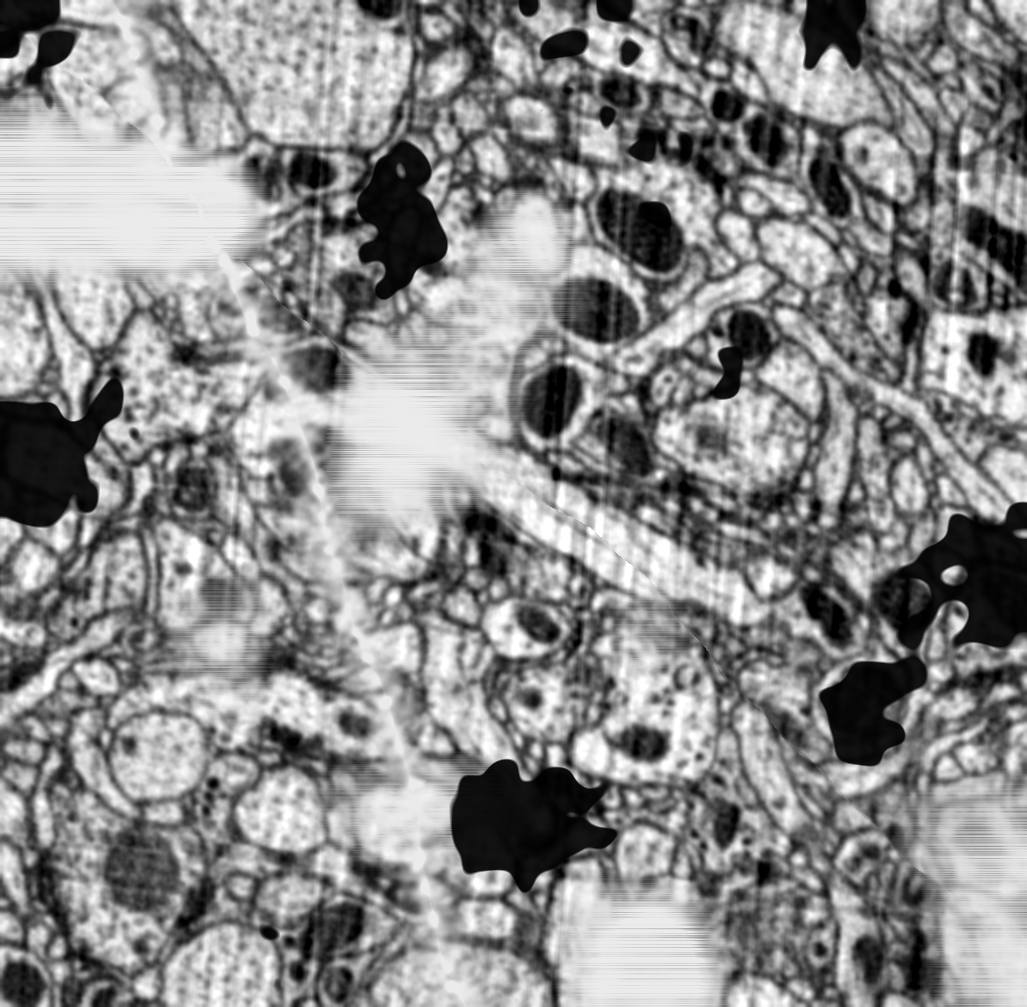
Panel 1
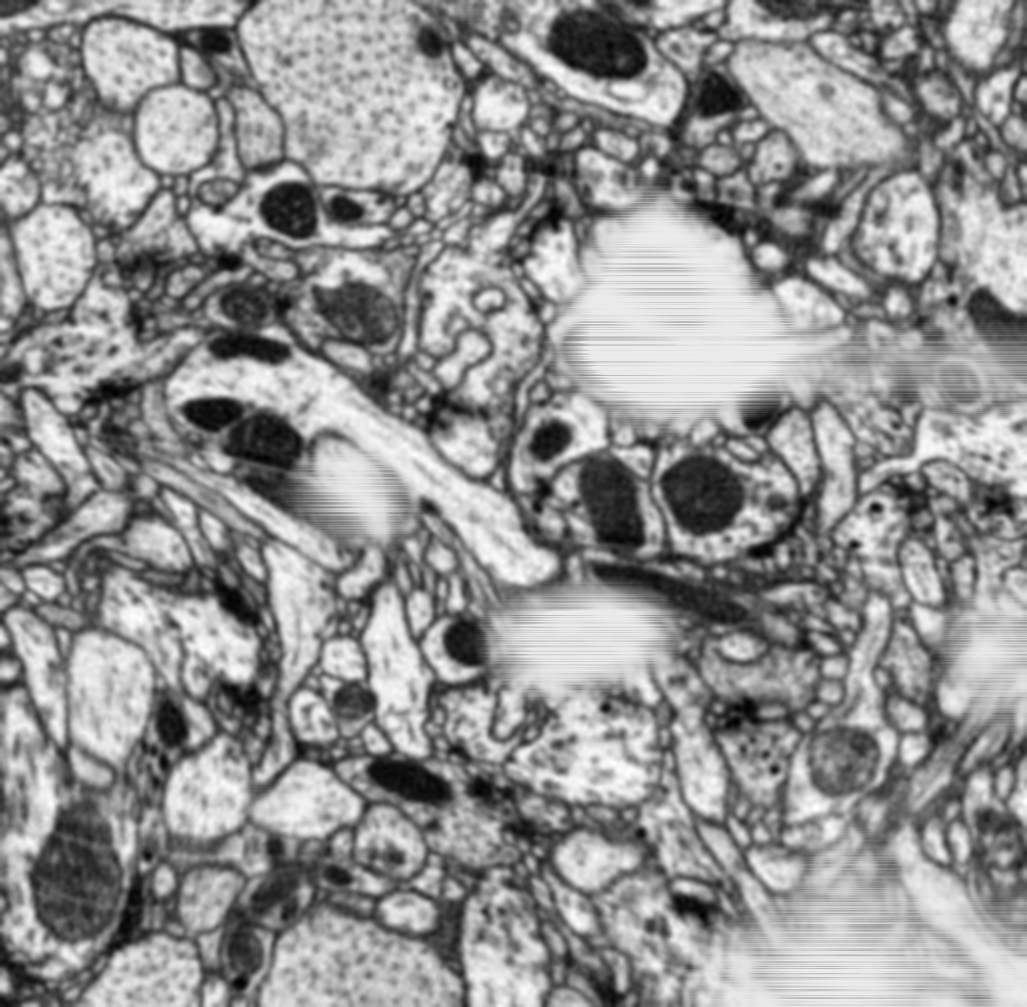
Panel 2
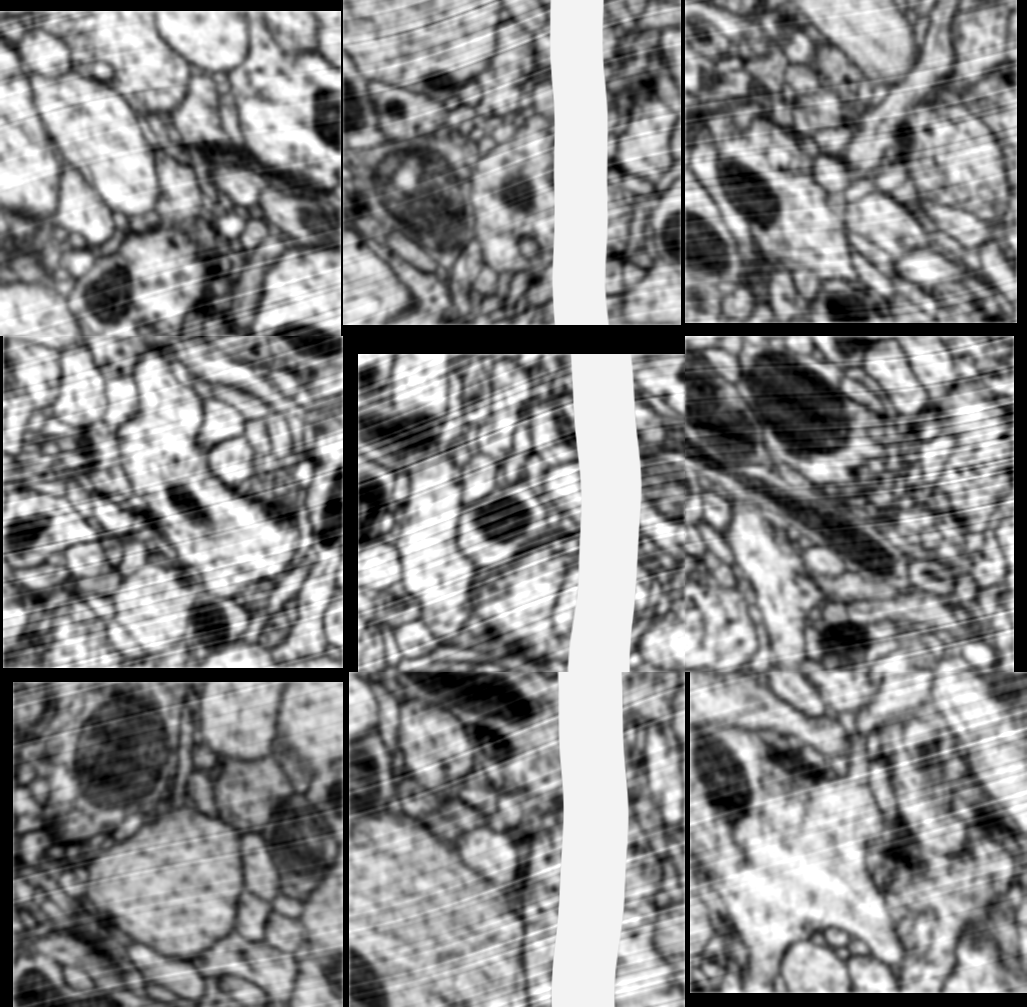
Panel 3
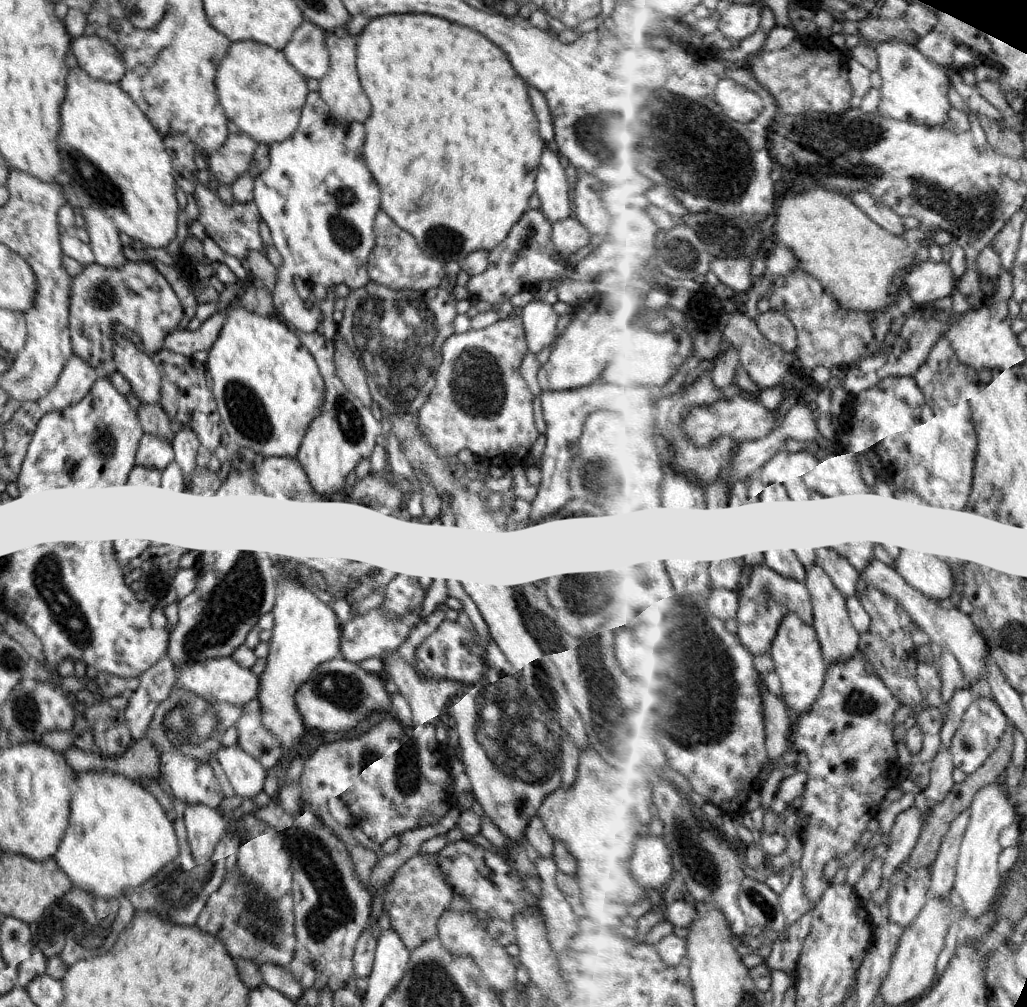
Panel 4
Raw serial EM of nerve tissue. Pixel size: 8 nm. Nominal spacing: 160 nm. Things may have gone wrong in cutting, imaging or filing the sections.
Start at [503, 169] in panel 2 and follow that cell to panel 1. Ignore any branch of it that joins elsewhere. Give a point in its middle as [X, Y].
[491, 158]

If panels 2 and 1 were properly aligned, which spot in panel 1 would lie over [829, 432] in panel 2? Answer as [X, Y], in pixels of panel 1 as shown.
[829, 364]

